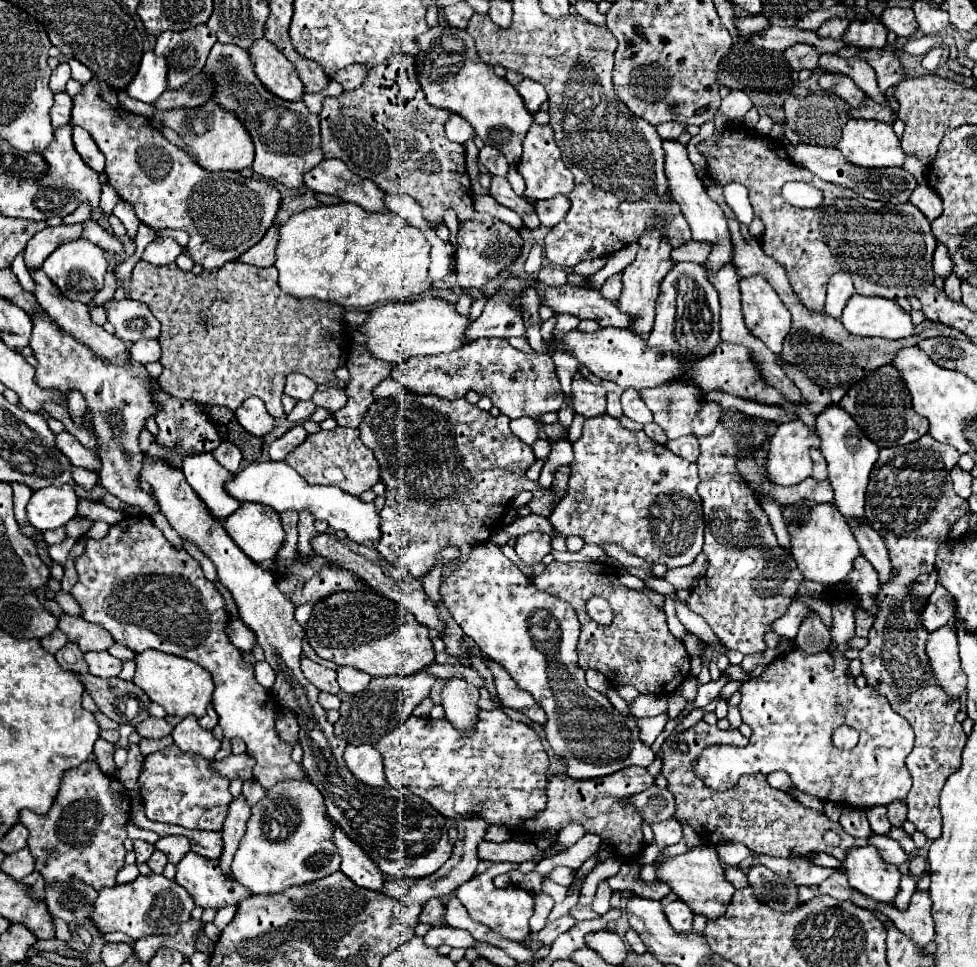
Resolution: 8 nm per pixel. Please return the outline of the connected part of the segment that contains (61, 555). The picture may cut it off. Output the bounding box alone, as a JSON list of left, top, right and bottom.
[48,536,74,566]

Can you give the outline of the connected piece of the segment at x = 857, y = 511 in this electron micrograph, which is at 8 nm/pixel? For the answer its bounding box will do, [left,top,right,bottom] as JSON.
[816,404,878,524]

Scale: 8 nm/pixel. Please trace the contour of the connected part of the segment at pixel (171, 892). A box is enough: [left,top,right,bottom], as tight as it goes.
[94,874,194,940]

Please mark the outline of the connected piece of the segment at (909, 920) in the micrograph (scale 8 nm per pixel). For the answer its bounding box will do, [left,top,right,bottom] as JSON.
[877,890,934,948]

